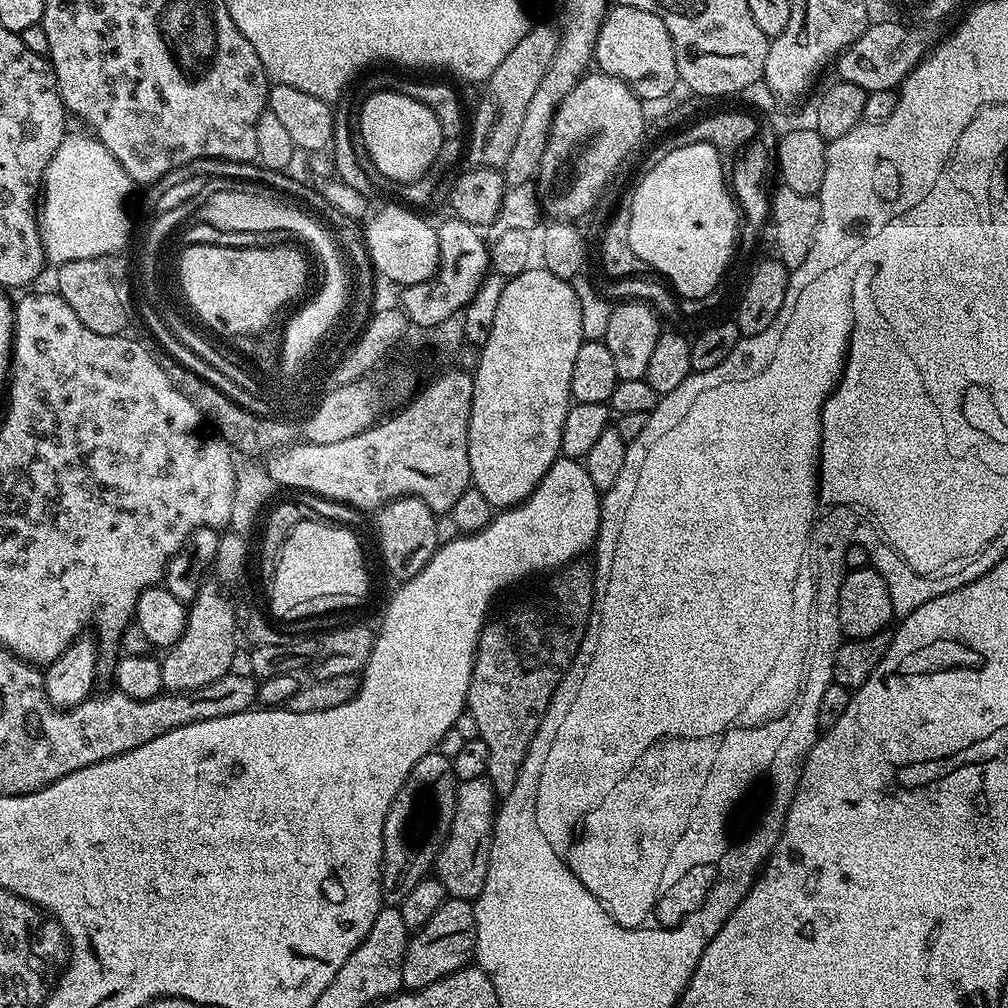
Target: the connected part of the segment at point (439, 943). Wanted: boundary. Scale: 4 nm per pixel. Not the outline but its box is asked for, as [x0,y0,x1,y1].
[402,899,476,989]

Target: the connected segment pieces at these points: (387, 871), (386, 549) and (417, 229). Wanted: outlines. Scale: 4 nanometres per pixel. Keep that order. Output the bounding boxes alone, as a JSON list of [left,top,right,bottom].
[[380,750,458,906],[375,496,441,582],[363,204,440,286]]

